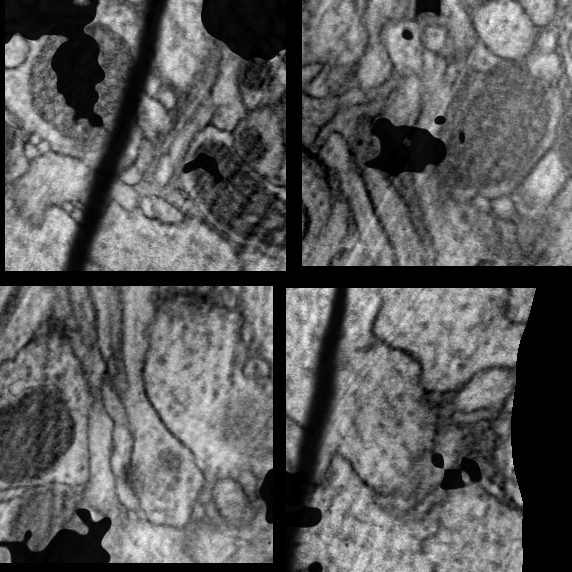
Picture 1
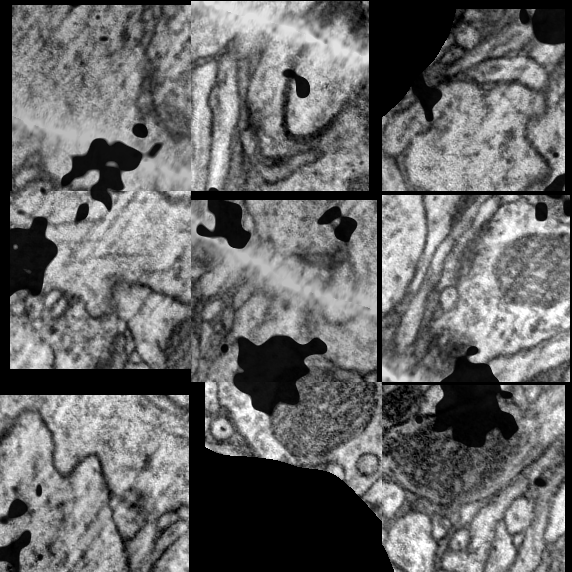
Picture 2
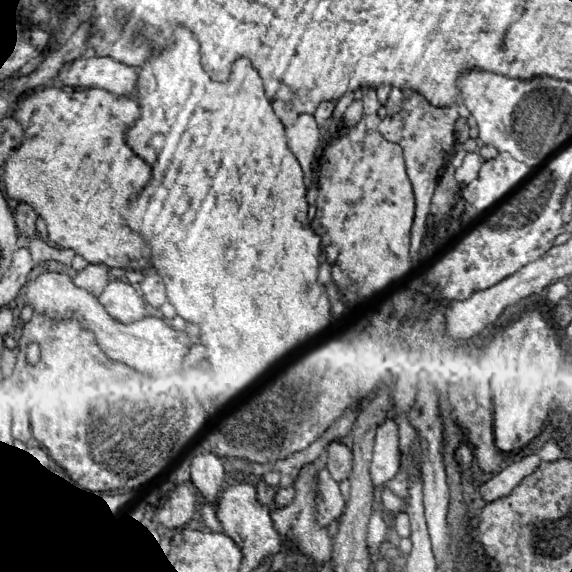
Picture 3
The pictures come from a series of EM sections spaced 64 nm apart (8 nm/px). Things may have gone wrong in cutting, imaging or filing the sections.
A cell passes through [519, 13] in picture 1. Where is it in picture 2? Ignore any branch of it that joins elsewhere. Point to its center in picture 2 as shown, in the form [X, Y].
[409, 545]

